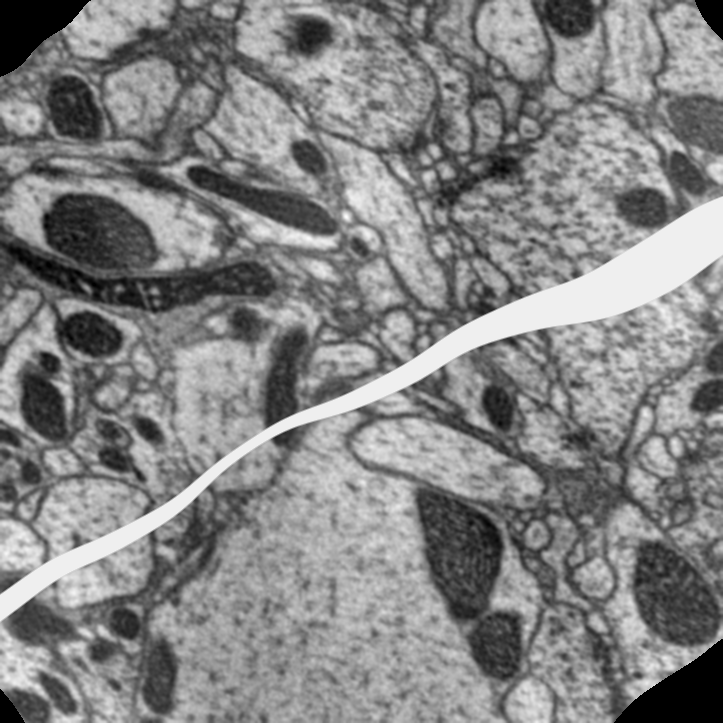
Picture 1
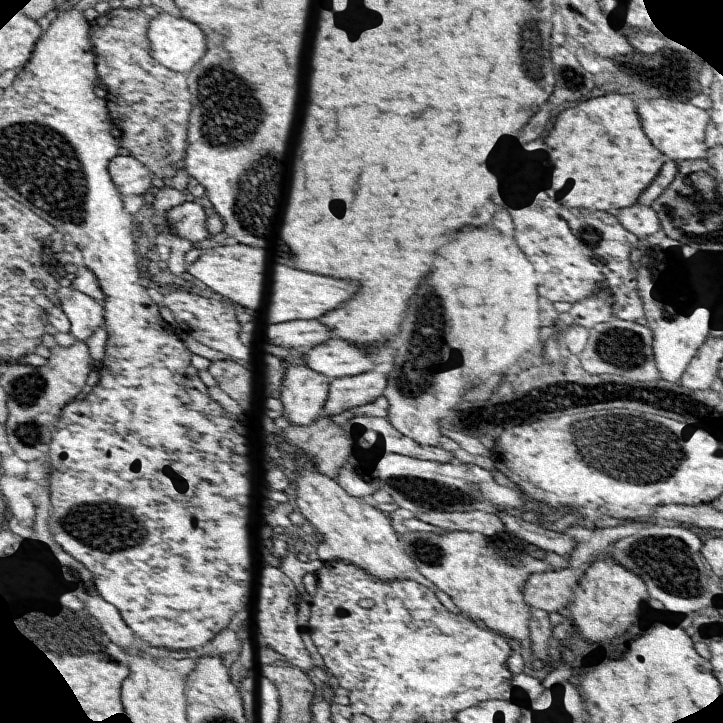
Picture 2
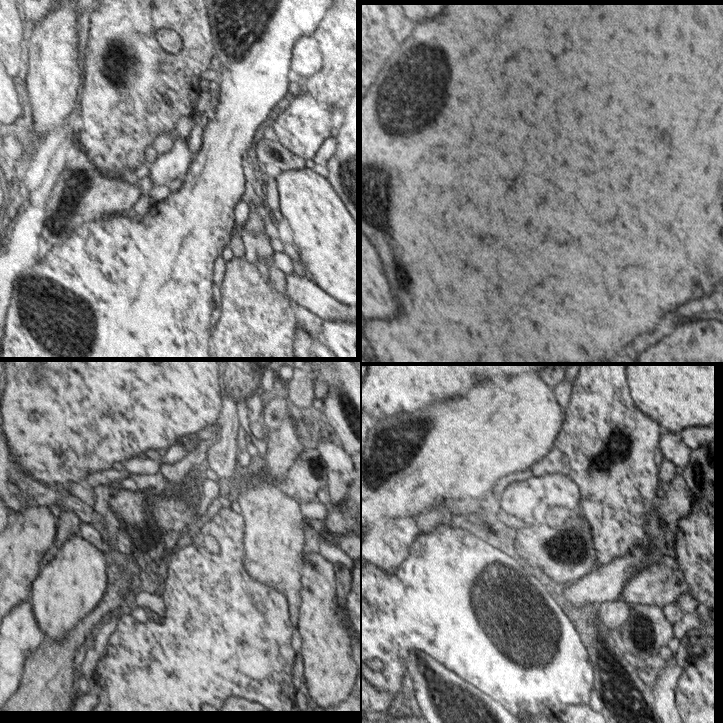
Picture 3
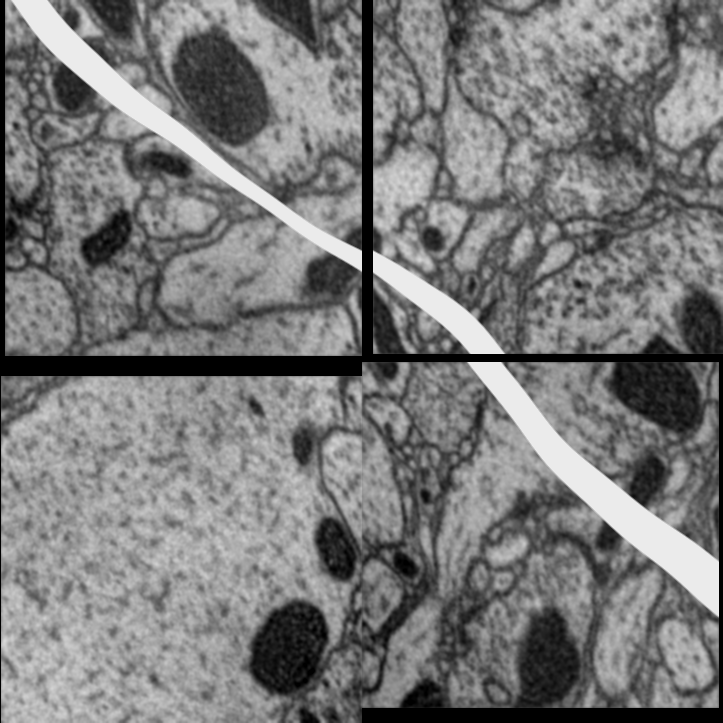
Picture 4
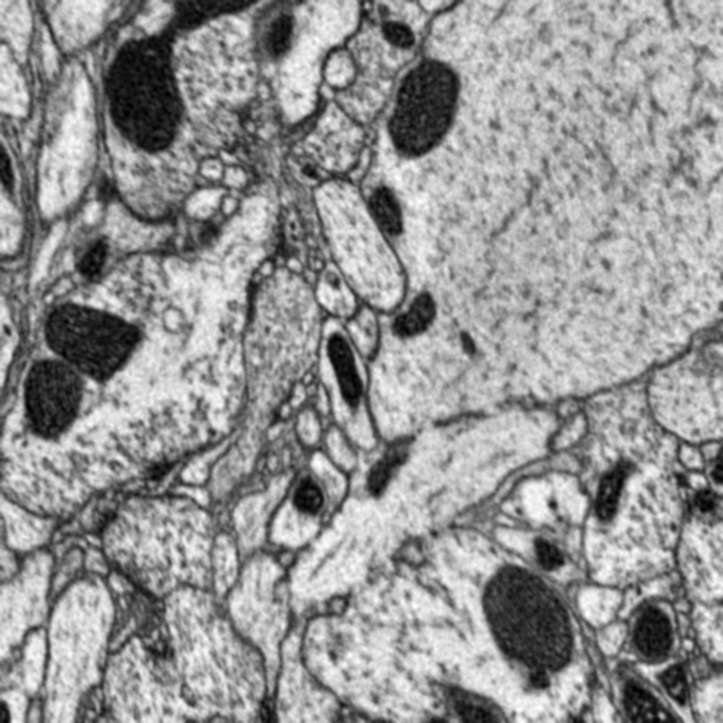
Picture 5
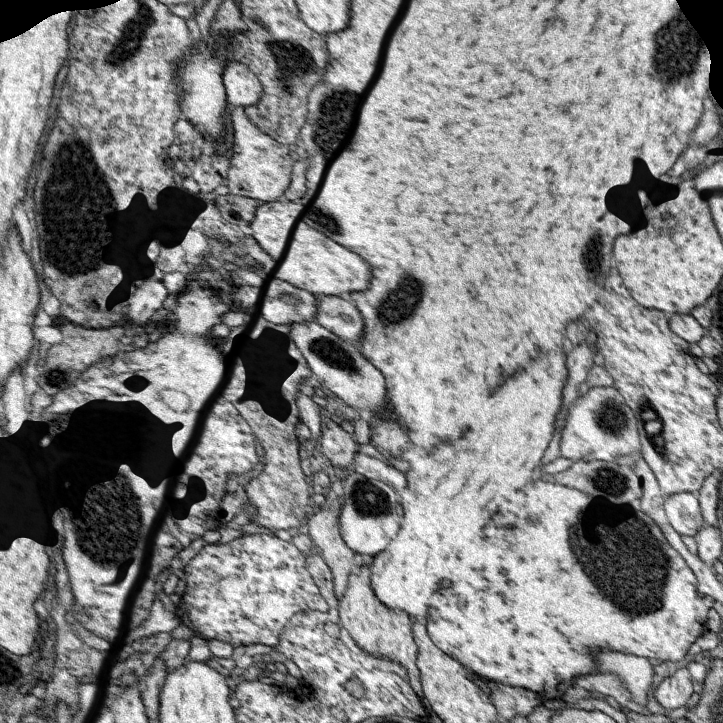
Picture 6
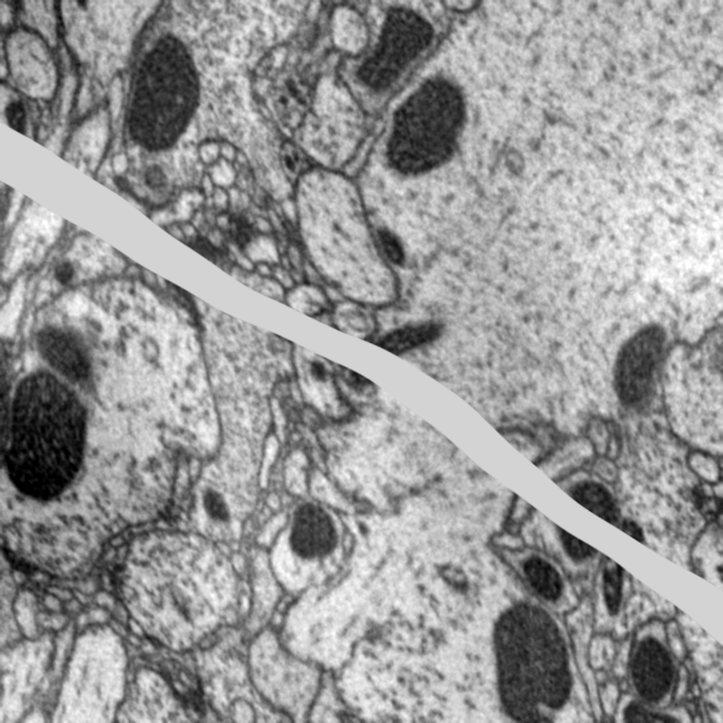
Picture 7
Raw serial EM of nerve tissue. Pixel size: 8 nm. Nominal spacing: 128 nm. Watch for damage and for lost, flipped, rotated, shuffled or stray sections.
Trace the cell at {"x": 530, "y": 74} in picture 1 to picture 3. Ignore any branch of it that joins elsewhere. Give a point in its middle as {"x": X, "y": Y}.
{"x": 71, "y": 586}

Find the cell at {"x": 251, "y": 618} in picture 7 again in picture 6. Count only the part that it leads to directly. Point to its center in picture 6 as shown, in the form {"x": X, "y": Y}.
{"x": 323, "y": 529}

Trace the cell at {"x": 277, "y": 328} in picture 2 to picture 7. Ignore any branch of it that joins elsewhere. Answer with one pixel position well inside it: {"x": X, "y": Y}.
{"x": 305, "y": 300}

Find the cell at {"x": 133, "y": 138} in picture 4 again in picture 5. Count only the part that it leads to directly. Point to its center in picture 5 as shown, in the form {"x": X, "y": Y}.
{"x": 597, "y": 605}

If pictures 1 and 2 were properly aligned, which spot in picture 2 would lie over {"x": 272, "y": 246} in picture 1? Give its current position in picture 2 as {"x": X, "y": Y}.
{"x": 443, "y": 456}

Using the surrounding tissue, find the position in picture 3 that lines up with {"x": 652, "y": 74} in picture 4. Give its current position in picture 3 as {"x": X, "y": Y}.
{"x": 115, "y": 632}

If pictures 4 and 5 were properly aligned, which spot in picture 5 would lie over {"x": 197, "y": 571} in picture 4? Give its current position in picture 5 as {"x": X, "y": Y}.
{"x": 512, "y": 159}

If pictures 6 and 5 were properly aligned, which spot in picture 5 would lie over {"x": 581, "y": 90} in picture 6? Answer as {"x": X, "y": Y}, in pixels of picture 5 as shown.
{"x": 659, "y": 197}

